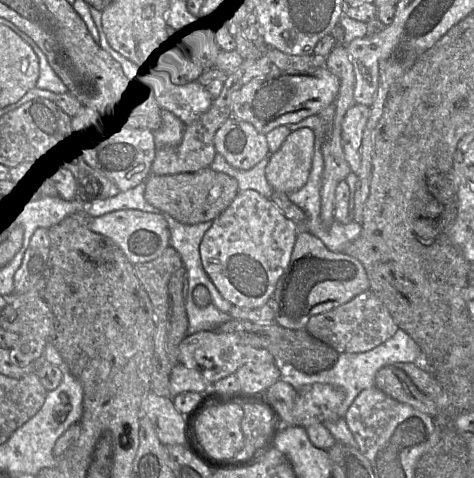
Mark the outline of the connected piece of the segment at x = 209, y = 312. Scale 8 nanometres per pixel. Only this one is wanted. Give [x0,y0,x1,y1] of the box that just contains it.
[185,291,233,334]

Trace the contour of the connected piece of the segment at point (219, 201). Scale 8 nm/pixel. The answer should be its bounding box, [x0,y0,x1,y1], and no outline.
[144,168,239,224]

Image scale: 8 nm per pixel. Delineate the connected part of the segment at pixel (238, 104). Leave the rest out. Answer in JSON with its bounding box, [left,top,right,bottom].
[231,67,340,134]

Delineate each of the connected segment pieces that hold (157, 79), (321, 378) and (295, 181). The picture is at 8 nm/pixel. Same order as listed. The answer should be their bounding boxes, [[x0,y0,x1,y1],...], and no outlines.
[[89,6,213,125],[275,328,422,418],[265,128,315,194]]

